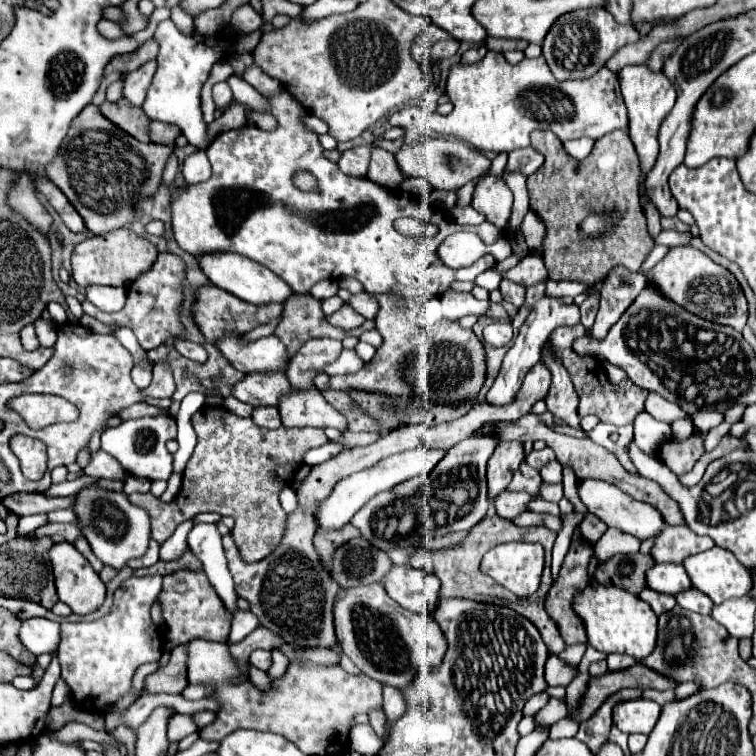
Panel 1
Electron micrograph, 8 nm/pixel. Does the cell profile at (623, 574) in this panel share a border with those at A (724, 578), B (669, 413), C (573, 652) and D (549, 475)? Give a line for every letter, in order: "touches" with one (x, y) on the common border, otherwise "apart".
A: apart
B: apart
C: apart
D: apart

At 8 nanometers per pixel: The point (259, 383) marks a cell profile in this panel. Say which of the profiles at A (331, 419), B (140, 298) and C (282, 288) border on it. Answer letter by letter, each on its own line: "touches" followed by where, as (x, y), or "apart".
A: touches (284, 396)
B: apart
C: apart

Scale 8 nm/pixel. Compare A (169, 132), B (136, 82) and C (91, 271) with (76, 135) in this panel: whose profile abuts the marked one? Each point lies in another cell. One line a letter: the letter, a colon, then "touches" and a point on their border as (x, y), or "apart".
A: touches (161, 144)
B: apart
C: touches (108, 232)

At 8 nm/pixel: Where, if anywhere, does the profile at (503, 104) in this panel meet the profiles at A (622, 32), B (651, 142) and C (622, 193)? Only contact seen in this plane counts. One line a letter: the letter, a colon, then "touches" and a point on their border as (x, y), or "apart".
A: touches (569, 79)
B: touches (623, 101)
C: touches (543, 129)

